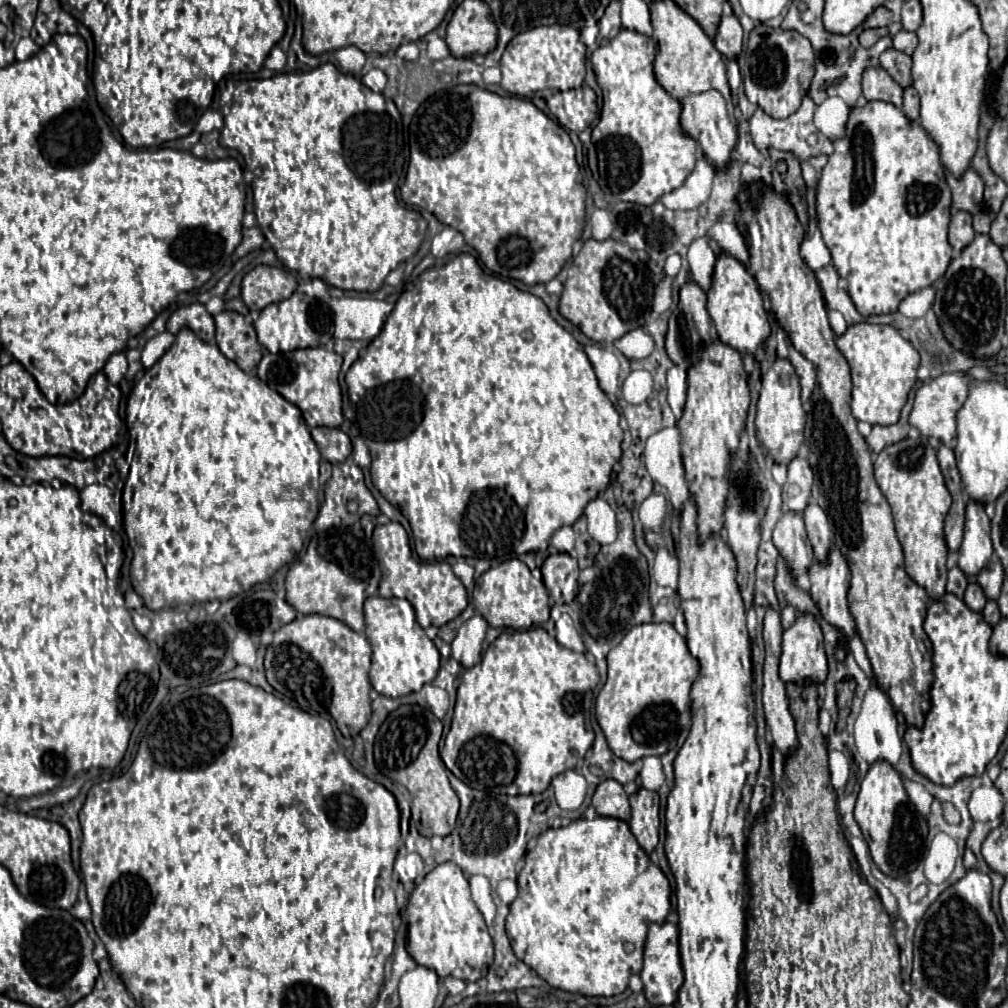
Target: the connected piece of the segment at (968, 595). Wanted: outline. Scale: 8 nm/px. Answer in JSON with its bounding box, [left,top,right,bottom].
[964,583,986,613]

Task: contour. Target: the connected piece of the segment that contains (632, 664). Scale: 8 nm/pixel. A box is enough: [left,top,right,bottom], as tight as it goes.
[596,623,700,761]

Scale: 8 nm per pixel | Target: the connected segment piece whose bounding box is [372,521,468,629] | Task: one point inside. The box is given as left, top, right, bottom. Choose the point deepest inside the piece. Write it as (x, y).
(438, 596)

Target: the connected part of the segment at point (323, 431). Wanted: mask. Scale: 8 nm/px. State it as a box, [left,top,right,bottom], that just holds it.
[312,427,352,463]

